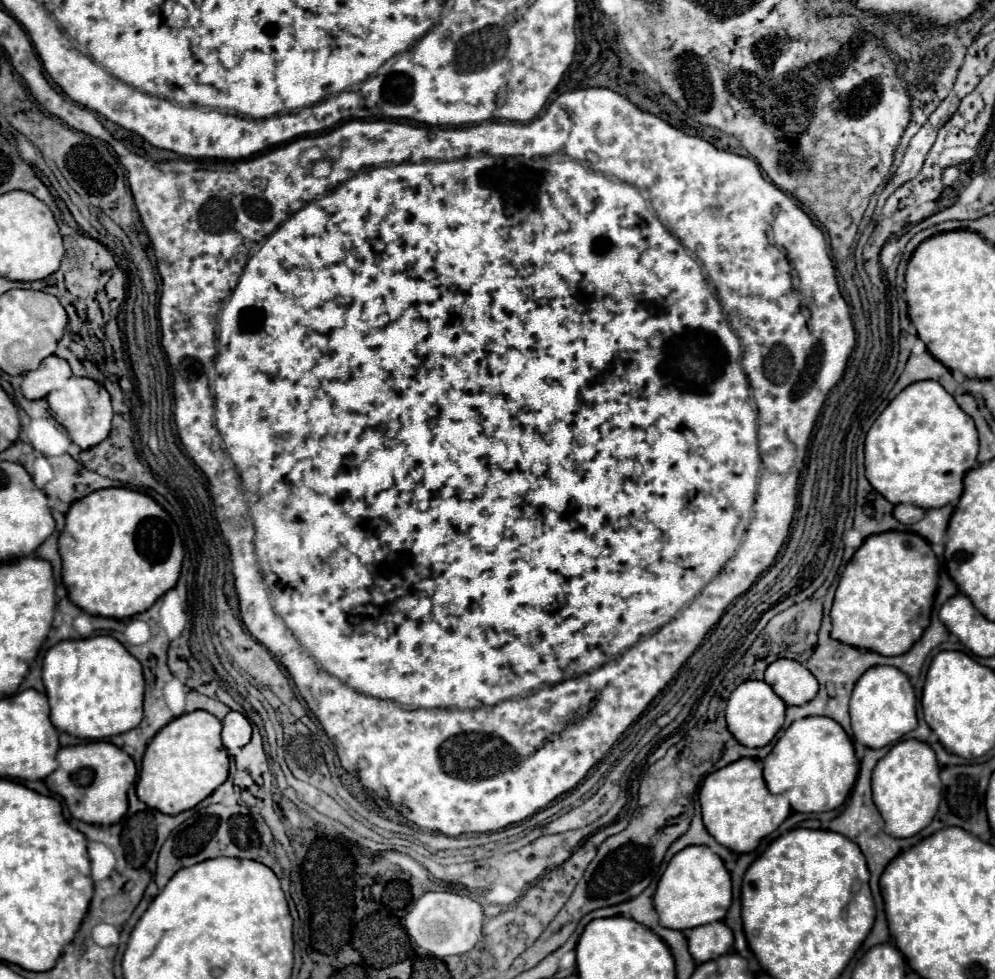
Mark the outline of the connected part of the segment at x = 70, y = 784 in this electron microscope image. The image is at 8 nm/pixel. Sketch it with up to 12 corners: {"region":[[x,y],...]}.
{"region":[[115,744],[61,748],[47,788],[73,818],[127,812],[135,762]]}

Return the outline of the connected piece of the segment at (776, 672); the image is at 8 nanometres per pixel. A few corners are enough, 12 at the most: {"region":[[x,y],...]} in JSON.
{"region":[[777,660],[765,682],[787,706],[803,706],[819,690],[795,660]]}

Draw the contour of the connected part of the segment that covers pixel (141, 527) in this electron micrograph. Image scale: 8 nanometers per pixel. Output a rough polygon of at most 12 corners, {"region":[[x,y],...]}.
{"region":[[149,496],[71,504],[63,584],[131,618],[177,584],[183,544]]}

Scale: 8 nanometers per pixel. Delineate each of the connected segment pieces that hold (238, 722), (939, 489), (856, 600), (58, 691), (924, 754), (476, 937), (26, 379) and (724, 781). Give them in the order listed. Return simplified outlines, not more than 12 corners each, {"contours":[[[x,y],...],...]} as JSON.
{"contours":[[[241,712],[223,718],[223,746],[241,748],[251,740],[251,724]],[[935,380],[865,436],[865,476],[895,506],[955,504],[973,418]],[[869,536],[841,574],[831,638],[881,656],[929,626],[937,556]],[[113,636],[55,644],[43,686],[81,740],[143,718],[141,664]],[[897,742],[871,788],[885,832],[911,838],[941,798],[935,752]],[[427,892],[405,918],[415,944],[437,958],[481,940],[481,904]],[[49,356],[23,374],[27,400],[45,398],[73,374],[67,360]],[[741,758],[699,790],[703,824],[753,852],[791,814],[761,760]]]}

